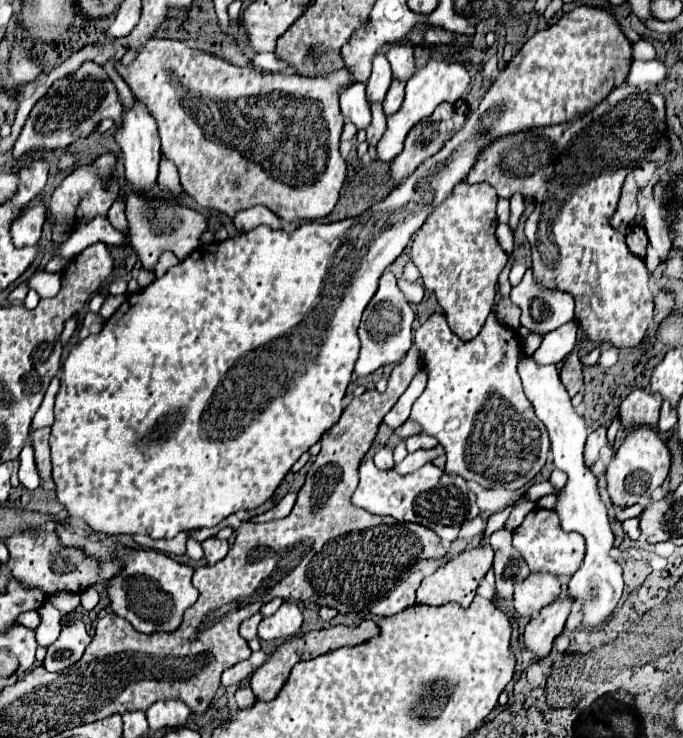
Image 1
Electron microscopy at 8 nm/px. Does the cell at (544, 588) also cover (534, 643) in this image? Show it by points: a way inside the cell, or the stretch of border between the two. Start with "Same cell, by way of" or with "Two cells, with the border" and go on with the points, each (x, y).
Two cells, with the border (531, 617), (537, 616), (543, 609), (545, 609), (546, 606), (552, 605), (552, 602), (555, 602), (557, 599), (562, 598), (562, 596), (564, 596)

